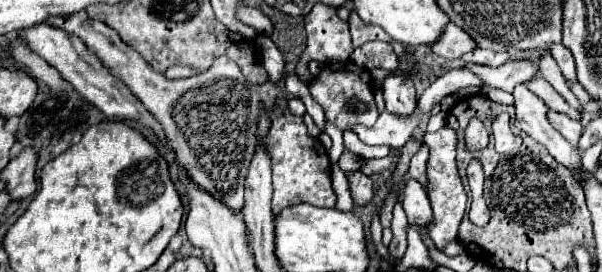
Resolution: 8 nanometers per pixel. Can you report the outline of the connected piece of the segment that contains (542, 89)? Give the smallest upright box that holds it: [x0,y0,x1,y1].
[525,75,581,121]

